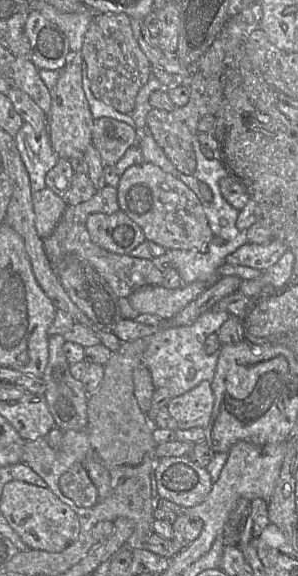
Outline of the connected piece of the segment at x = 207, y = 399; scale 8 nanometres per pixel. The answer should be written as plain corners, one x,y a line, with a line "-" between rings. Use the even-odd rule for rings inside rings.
202,381
188,392
172,398
166,408
180,430
195,427
205,428
214,407
211,382

